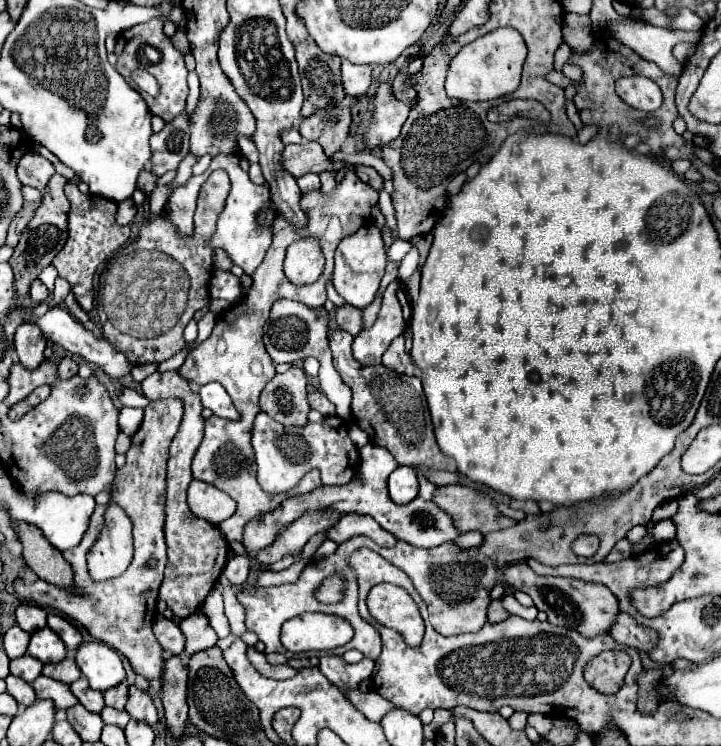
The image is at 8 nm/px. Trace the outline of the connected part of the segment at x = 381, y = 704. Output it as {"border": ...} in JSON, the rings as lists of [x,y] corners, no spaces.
{"border":[[[358,688],[352,690],[352,694],[348,694],[348,700],[364,714],[368,716],[368,720],[372,722],[380,722],[384,718],[384,714],[388,710],[394,710],[396,706],[388,700],[384,700],[380,694],[376,694],[374,690],[368,692],[368,694],[362,694]]]}

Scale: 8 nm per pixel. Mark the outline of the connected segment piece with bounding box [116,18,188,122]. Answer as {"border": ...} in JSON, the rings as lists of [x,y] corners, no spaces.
{"border":[[[150,20],[150,22],[144,22],[144,24],[138,24],[138,26],[132,26],[128,30],[124,30],[120,36],[118,36],[118,42],[116,42],[116,56],[118,56],[118,62],[116,62],[116,70],[124,76],[124,80],[130,84],[132,78],[130,78],[130,72],[134,68],[142,68],[142,70],[148,70],[154,78],[158,78],[160,82],[160,94],[156,98],[148,96],[148,94],[142,94],[142,98],[146,100],[148,104],[148,110],[154,114],[154,116],[160,116],[162,120],[170,122],[176,114],[184,112],[184,106],[186,106],[186,96],[188,96],[188,84],[186,84],[186,64],[184,64],[184,56],[180,50],[174,48],[174,44],[170,42],[170,38],[164,34],[164,22],[160,20]]]}

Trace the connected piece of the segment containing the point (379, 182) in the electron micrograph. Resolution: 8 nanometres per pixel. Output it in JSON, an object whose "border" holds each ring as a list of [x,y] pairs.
{"border":[[[358,166],[356,170],[358,170],[358,176],[360,176],[366,184],[374,186],[378,192],[384,188],[384,180],[382,180],[382,176],[380,176],[374,168],[368,168],[368,166]]]}

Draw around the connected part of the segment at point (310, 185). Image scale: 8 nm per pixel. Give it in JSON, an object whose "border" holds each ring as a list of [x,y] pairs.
{"border":[[[308,172],[308,174],[304,174],[304,176],[298,178],[298,186],[300,186],[302,194],[306,194],[306,192],[314,192],[314,190],[320,190],[320,178],[318,178],[318,174]]]}

